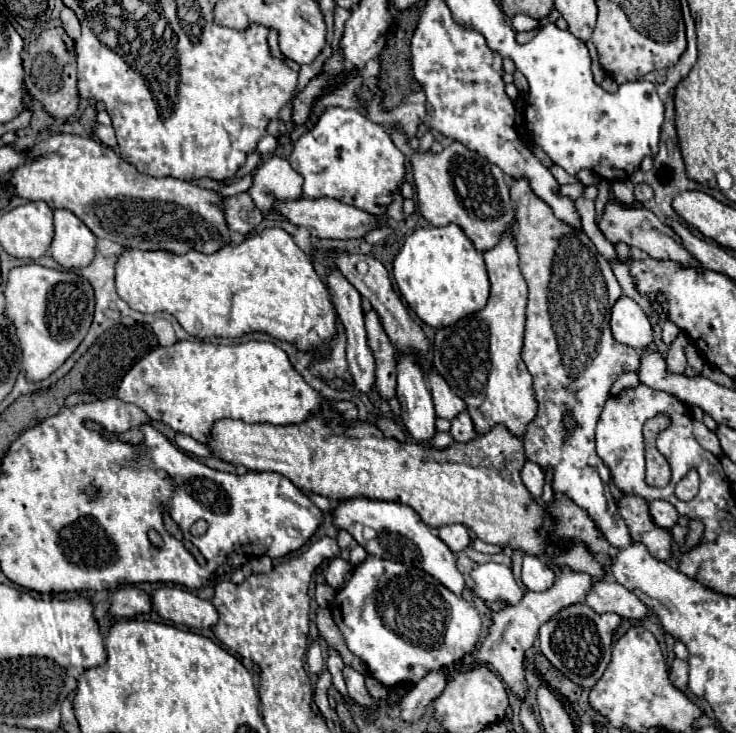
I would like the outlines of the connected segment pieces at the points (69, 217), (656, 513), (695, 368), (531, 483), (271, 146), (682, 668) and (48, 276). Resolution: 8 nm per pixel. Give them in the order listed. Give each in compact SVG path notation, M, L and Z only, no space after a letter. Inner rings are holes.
M65 208L55 210L55 238L51 244L51 256L69 270L85 268L95 256L97 236Z
M655 500L655 502L649 504L649 510L651 510L655 524L661 526L661 528L673 528L677 524L679 514L677 514L673 504L669 504L665 500Z
M691 344L691 346L687 346L687 350L685 350L685 354L687 354L687 368L685 368L685 376L701 376L701 370L703 370L703 366L705 366L705 360L701 358L701 354L697 352L697 348Z
M527 462L523 472L521 472L521 478L523 478L523 486L529 490L531 498L539 502L541 494L543 494L543 472L541 472L541 466Z
M267 134L259 144L257 144L257 148L255 148L259 154L275 154L277 152L277 138L275 136L271 136L271 134Z
M675 660L669 670L671 684L675 684L675 688L683 694L687 694L687 672L689 672L689 664L685 660Z
M39 264L17 266L9 274L5 314L15 322L27 380L49 378L81 344L95 312L93 286L75 272L53 270Z

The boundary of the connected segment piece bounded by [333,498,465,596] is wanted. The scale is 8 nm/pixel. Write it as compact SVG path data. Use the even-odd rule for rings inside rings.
M353 498L353 500L343 500L335 510L335 526L339 530L349 530L351 536L369 552L379 558L389 558L397 560L403 564L421 568L429 572L433 578L437 578L443 586L447 586L453 594L461 596L465 590L465 578L457 568L457 558L455 554L447 548L447 544L431 534L431 530L417 520L417 512L405 504L399 502L381 502L381 500L369 500L369 498ZM365 528L373 528L373 540L367 540L363 536Z

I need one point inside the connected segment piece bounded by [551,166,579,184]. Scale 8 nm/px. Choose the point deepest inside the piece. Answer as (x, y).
(561, 176)

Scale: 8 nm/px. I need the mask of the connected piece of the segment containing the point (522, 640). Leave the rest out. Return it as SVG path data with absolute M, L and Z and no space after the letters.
M571 568L561 570L559 578L555 580L555 584L549 590L545 590L545 592L527 592L519 604L505 606L503 610L495 612L491 630L489 630L481 650L467 654L461 662L465 662L465 664L473 664L473 662L479 662L479 660L489 662L503 676L503 680L513 688L513 692L519 698L525 698L527 696L527 684L525 684L525 676L523 676L523 658L525 658L525 652L533 646L539 628L549 618L553 618L559 610L563 610L571 604L583 602L587 598L587 594L591 592L595 582L597 580L591 574L575 572Z

